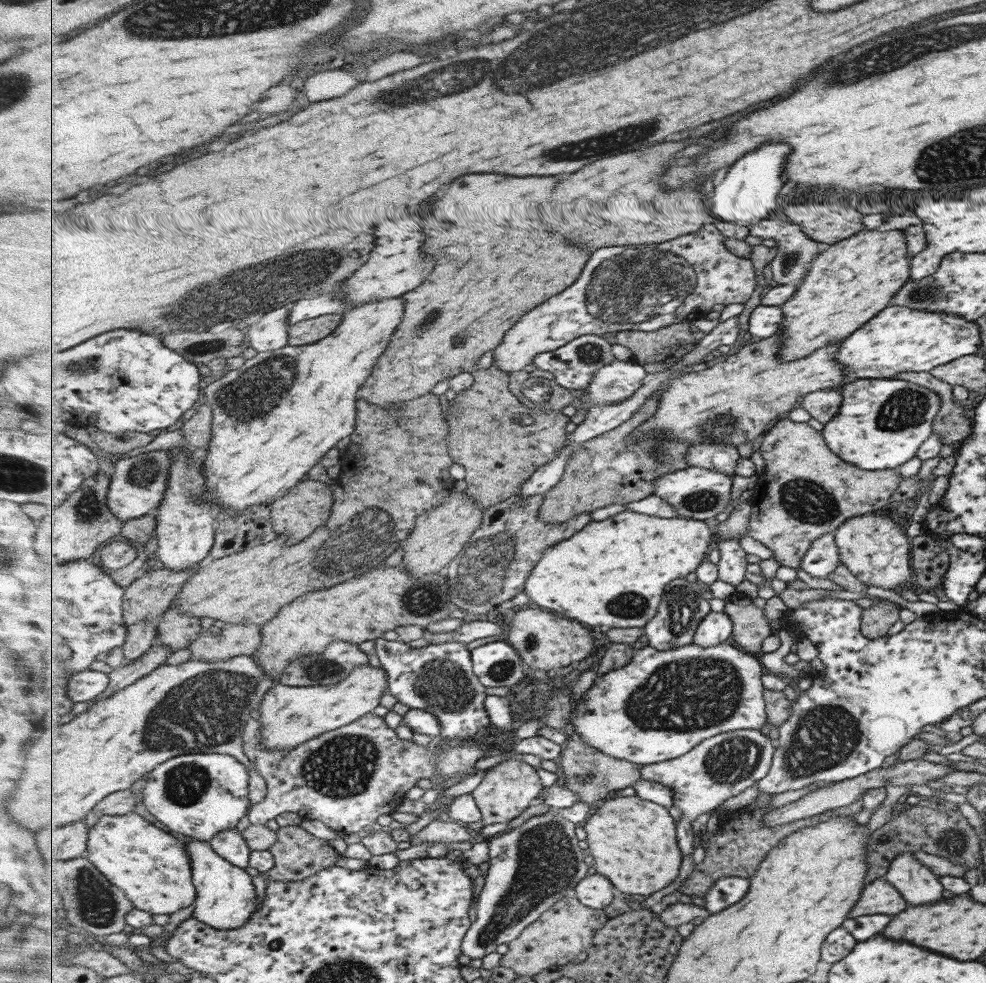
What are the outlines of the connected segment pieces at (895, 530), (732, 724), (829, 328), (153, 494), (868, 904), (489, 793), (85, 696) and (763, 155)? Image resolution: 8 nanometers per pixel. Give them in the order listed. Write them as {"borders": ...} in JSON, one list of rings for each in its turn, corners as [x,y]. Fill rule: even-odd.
{"borders":[[[[867,513],[849,518],[833,531],[833,538],[840,564],[866,586],[893,590],[912,581],[910,541],[899,528],[894,515]]],[[[691,642],[691,644],[685,644],[685,646],[673,648],[673,650],[659,650],[648,644],[639,650],[635,650],[633,658],[631,658],[631,661],[625,664],[625,666],[610,670],[603,676],[595,679],[593,685],[583,694],[583,696],[581,696],[581,699],[577,701],[574,709],[571,709],[570,684],[572,679],[563,679],[567,682],[567,688],[563,691],[561,691],[560,687],[561,680],[555,681],[553,686],[547,690],[547,700],[541,700],[540,698],[538,700],[537,698],[537,701],[535,702],[535,700],[531,698],[530,705],[533,705],[534,707],[534,710],[530,710],[531,718],[516,730],[515,736],[519,740],[522,738],[533,738],[534,736],[542,734],[542,730],[544,730],[543,725],[549,725],[549,728],[563,731],[565,726],[567,726],[567,722],[569,722],[573,725],[574,732],[579,733],[579,735],[585,739],[585,743],[589,743],[589,745],[607,753],[607,755],[645,765],[665,762],[684,756],[684,754],[691,752],[691,750],[695,749],[696,746],[699,746],[704,740],[717,736],[717,734],[733,732],[733,730],[763,730],[763,728],[767,726],[768,710],[766,708],[766,700],[764,699],[765,688],[763,688],[761,678],[763,678],[763,664],[760,660],[760,655],[747,651],[742,652],[741,650],[737,650],[735,646],[727,644],[727,642],[723,642],[723,644],[719,644],[719,646],[709,646],[709,648],[697,646],[695,642]],[[538,705],[543,709],[542,714],[537,713],[535,710],[535,707]]],[[[861,229],[859,233],[844,238],[839,242],[830,244],[829,247],[816,255],[809,273],[803,282],[799,283],[799,289],[795,297],[787,301],[783,306],[785,320],[782,330],[777,336],[784,337],[780,345],[780,360],[783,363],[794,362],[808,358],[815,350],[823,349],[832,343],[839,343],[853,332],[860,329],[867,322],[888,306],[891,297],[901,288],[910,276],[909,258],[905,258],[903,248],[903,236],[897,230]]],[[[153,450],[114,460],[112,481],[108,492],[108,505],[115,517],[125,522],[157,511],[172,476],[171,450]]],[[[880,878],[861,889],[860,898],[853,905],[853,914],[849,912],[849,916],[857,918],[863,914],[894,915],[907,906],[907,902],[903,900],[897,890]]],[[[510,757],[503,759],[486,771],[483,779],[471,792],[477,808],[483,814],[479,823],[482,826],[489,826],[508,823],[519,818],[529,806],[536,803],[543,788],[541,776],[533,766]]],[[[84,670],[71,676],[68,694],[73,702],[81,707],[88,706],[89,702],[99,697],[109,686],[110,675],[95,670]]],[[[773,144],[765,146],[765,150],[757,150],[753,154],[747,154],[737,162],[735,168],[731,168],[725,176],[725,180],[715,186],[715,204],[711,204],[713,215],[725,222],[733,222],[739,226],[749,228],[751,224],[759,224],[761,220],[769,220],[777,212],[777,196],[785,186],[783,180],[783,166],[787,162],[787,154],[791,152],[791,146],[785,144]]]]}

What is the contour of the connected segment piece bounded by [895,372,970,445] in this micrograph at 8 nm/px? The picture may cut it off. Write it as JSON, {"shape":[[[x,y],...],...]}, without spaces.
{"shape":[[[917,372],[917,373],[900,373],[895,375],[895,378],[912,383],[916,386],[921,386],[930,392],[933,392],[940,403],[939,409],[931,425],[932,434],[937,434],[942,444],[958,445],[959,441],[968,436],[970,432],[969,418],[965,417],[965,408],[960,402],[954,402],[952,396],[952,387],[942,380],[930,376],[928,372]]]}

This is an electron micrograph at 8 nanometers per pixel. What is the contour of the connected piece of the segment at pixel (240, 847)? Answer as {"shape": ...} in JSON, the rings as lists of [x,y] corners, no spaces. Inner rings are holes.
{"shape":[[[236,829],[217,834],[217,837],[211,840],[211,846],[213,850],[217,851],[217,854],[235,864],[234,866],[241,869],[250,866],[253,850]]]}

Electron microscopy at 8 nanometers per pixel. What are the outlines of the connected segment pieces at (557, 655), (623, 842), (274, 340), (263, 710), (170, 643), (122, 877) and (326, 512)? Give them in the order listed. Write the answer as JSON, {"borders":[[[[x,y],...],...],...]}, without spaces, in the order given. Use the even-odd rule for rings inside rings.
{"borders":[[[[517,610],[509,624],[508,642],[517,649],[528,668],[535,670],[553,670],[563,668],[585,660],[591,656],[595,644],[591,629],[581,626],[580,622],[563,618],[562,615],[551,614],[544,610]]],[[[637,794],[628,797],[617,796],[598,808],[589,821],[582,824],[587,833],[589,848],[587,852],[594,859],[596,873],[604,875],[617,891],[626,894],[651,896],[677,880],[683,866],[683,852],[677,844],[675,818],[669,814],[668,807],[642,799]]],[[[294,304],[278,307],[277,310],[267,311],[259,322],[247,327],[249,346],[261,352],[279,350],[289,345],[288,324],[289,313]]],[[[371,664],[357,666],[339,684],[327,686],[287,686],[275,682],[261,702],[258,720],[263,726],[261,744],[269,750],[295,750],[297,746],[312,741],[330,730],[340,729],[372,713],[383,690],[389,689],[389,676],[385,668],[373,668]]],[[[170,606],[164,613],[162,621],[158,626],[158,638],[171,652],[183,650],[206,633],[201,627],[201,620],[192,618],[177,610],[177,606]]],[[[132,813],[126,816],[103,816],[96,824],[90,822],[87,858],[112,884],[123,888],[127,896],[131,896],[135,908],[151,914],[169,915],[189,908],[197,900],[193,863],[191,863],[191,855],[187,848],[188,844],[183,840],[157,828],[143,816]]],[[[306,478],[294,486],[285,496],[277,498],[271,504],[273,524],[278,535],[287,534],[287,546],[293,546],[311,536],[332,516],[333,485]]]]}

